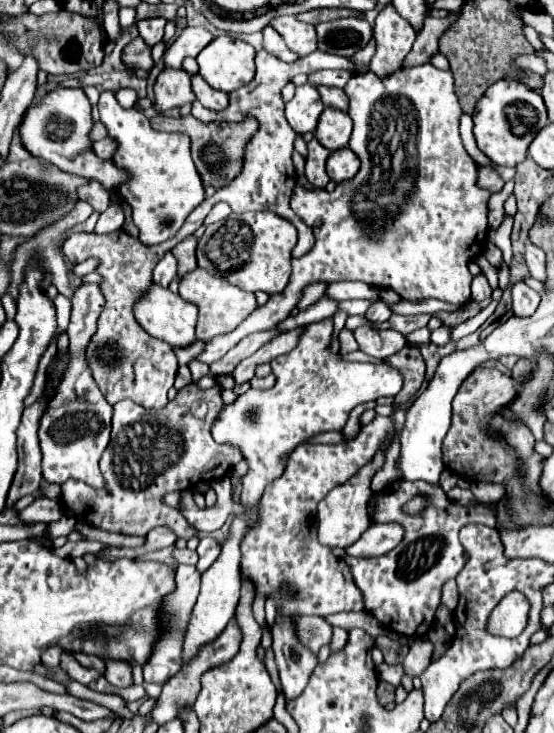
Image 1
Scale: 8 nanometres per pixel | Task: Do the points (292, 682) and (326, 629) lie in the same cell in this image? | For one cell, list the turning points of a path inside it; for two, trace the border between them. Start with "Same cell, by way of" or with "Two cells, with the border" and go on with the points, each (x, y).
Two cells, with the border (292, 617), (295, 634), (298, 636), (299, 642), (302, 642), (303, 646), (306, 646), (313, 654), (317, 655)

